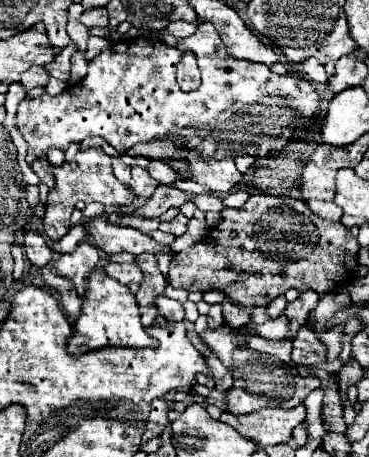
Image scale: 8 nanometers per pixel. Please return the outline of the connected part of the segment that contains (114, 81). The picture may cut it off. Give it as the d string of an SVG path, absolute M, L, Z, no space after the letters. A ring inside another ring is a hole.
M204 21L200 23L194 35L186 39L178 39L176 47L168 47L166 43L160 43L158 49L156 45L152 45L152 47L142 47L140 51L142 53L138 55L136 51L122 51L110 45L92 59L92 63L88 65L90 69L88 77L76 83L74 87L66 89L64 93L56 97L44 93L36 99L22 101L18 105L16 119L18 119L20 133L24 135L28 143L26 161L32 163L38 157L44 157L48 147L52 145L66 151L70 143L80 143L88 135L104 137L116 151L124 151L124 149L130 149L132 145L154 141L154 139L172 139L172 141L178 141L180 147L194 149L198 155L204 155L204 157L212 157L212 159L232 157L234 159L234 157L240 157L240 153L244 155L246 151L254 151L254 145L242 143L242 135L240 135L242 107L260 105L260 113L264 115L264 119L284 119L282 115L274 115L274 99L286 99L286 103L290 103L294 111L298 111L298 107L306 107L306 111L310 111L314 103L318 103L320 107L320 99L322 99L320 91L308 79L302 79L298 75L276 75L266 65L232 59L226 53L226 45L218 35L218 31L214 29L214 25L204 23ZM186 49L192 49L196 53L196 59L202 71L202 87L190 93L180 91L176 83L176 61L184 55Z

